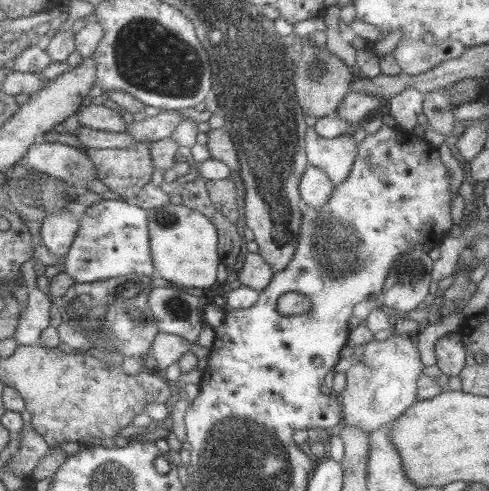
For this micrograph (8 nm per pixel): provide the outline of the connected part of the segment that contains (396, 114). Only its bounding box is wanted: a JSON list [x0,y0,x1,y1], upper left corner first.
[388,88,425,132]

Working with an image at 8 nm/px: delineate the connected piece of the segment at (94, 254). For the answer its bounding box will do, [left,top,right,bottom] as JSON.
[65,198,154,283]

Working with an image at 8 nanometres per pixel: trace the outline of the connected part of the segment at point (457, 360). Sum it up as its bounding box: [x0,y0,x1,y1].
[434,331,466,377]

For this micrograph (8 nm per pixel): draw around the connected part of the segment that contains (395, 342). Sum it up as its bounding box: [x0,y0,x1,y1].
[338,334,423,433]

